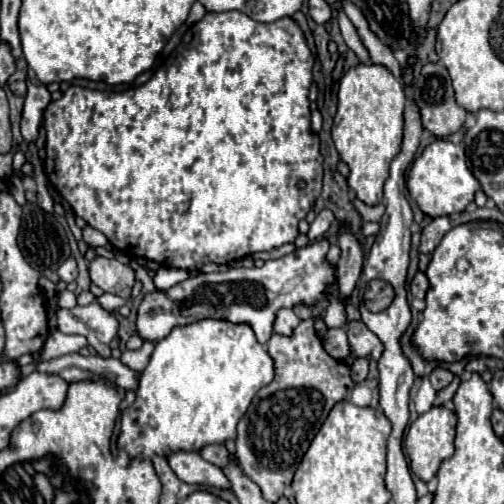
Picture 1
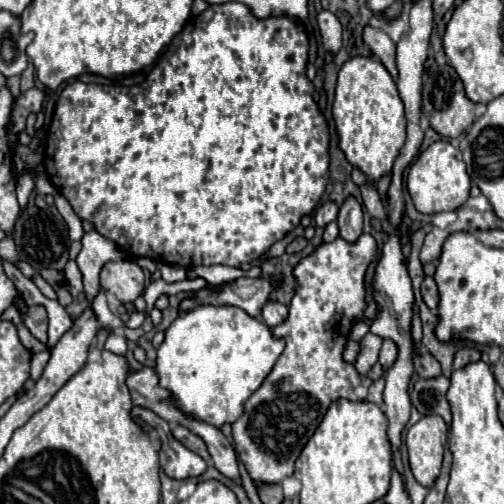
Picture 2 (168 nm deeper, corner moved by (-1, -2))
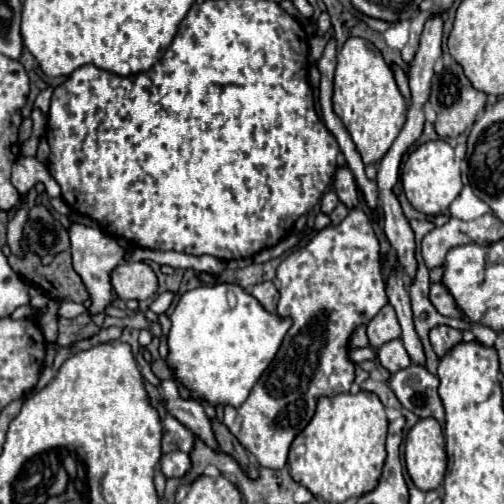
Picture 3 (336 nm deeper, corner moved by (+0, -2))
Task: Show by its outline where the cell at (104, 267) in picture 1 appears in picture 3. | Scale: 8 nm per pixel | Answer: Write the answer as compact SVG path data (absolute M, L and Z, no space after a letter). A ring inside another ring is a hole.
M147 262L119 264L111 274L111 284L121 300L147 300L157 292L157 276Z

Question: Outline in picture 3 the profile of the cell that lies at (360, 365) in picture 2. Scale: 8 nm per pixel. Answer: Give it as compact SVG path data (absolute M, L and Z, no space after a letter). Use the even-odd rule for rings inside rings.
M385 304L379 310L379 314L367 324L367 336L369 336L369 344L373 348L379 348L385 342L391 342L401 336L401 328L399 328L395 310L391 308L391 304Z

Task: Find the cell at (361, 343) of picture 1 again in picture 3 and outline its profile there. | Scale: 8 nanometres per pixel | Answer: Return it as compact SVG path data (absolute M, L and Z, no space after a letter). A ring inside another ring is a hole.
M397 338L379 348L379 362L393 374L397 370L407 368L411 364L411 358L409 358L403 342Z

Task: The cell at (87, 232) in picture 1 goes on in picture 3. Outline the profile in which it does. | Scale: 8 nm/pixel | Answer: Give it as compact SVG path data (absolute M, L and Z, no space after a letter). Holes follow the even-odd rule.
M73 222L69 226L69 238L71 238L71 252L73 252L73 268L83 278L83 282L91 294L93 304L91 304L89 312L91 314L103 312L103 308L111 300L111 272L123 260L125 248L121 248L117 244L117 240L111 234L103 232L101 228L97 228L97 226L91 228L91 226L77 224L77 222Z

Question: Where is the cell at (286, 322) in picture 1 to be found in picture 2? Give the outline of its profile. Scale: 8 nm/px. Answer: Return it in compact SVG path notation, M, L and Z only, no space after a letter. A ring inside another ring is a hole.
M268 302L262 308L262 320L268 328L276 328L276 324L282 324L288 318L288 306L280 302Z

